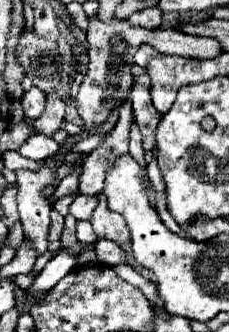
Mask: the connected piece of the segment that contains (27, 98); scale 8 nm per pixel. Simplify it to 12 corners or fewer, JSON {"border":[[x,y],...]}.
{"border":[[32,86],[22,94],[24,116],[40,118],[46,108],[46,94]]}

